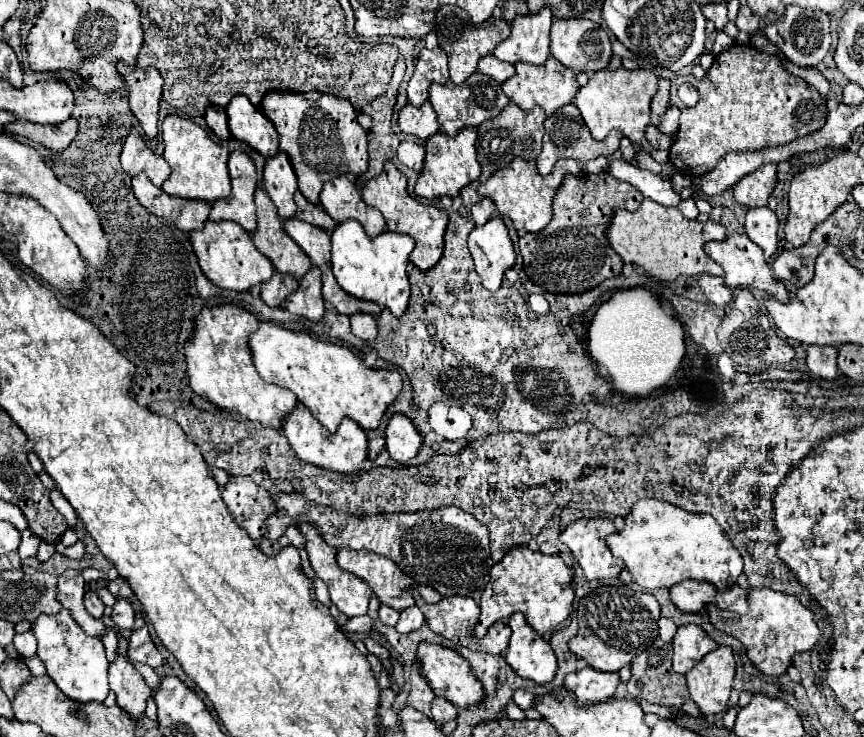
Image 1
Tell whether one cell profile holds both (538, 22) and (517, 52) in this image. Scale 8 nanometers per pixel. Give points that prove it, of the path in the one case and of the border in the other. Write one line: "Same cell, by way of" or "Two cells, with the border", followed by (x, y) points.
Same cell, by way of (528, 43)

